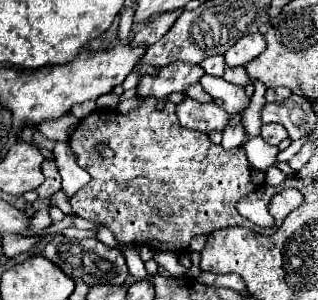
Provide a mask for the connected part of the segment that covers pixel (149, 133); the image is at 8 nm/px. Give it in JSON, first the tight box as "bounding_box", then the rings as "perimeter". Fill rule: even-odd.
{"bounding_box":[69,99,255,253],"perimeter":[[[147,99],[127,115],[119,111],[91,113],[71,133],[69,147],[77,165],[91,175],[91,181],[69,201],[73,215],[109,227],[119,243],[183,253],[197,235],[235,225],[255,227],[235,209],[237,201],[251,193],[251,167],[245,149],[227,151],[213,145],[207,133],[183,129],[175,115],[175,103],[167,103],[159,111],[155,99]],[[97,143],[107,143],[115,153],[113,159],[101,159],[95,151]]]}

